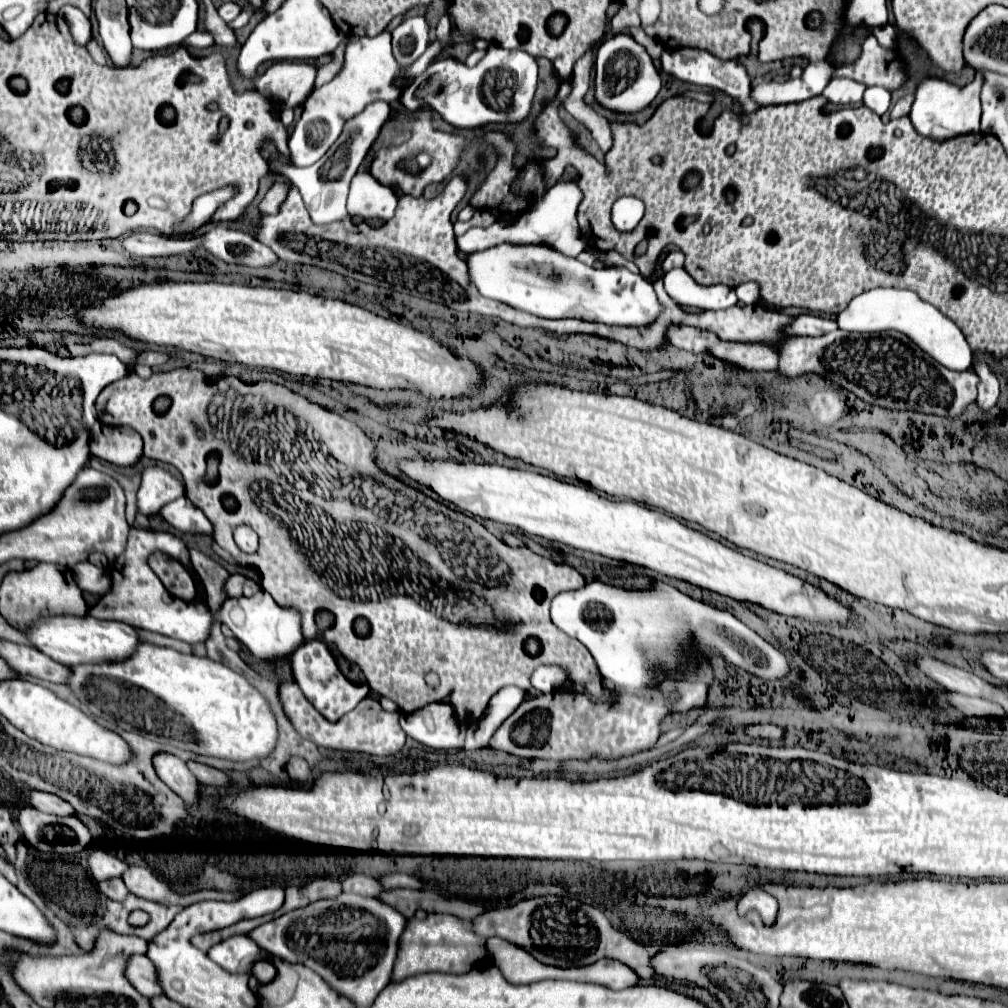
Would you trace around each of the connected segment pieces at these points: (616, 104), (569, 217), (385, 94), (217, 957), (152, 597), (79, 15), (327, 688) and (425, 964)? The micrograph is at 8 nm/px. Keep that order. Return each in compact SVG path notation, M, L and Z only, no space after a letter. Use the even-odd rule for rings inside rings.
M618 34L596 50L596 100L610 110L634 114L646 108L660 92L662 78L658 68L654 66L652 56L646 52L642 44L638 44L630 34Z
M558 182L538 200L538 204L534 204L514 222L494 222L488 228L470 228L466 234L462 234L458 238L458 250L462 254L470 254L474 250L490 248L498 242L514 242L514 244L542 242L542 244L554 246L556 250L562 250L564 254L578 256L588 246L588 242L586 242L586 238L582 238L582 232L576 222L576 208L578 208L580 200L582 200L582 192L576 186L576 182Z
M454 26L446 40L430 42L426 52L420 56L420 60L416 60L414 64L404 68L404 66L400 66L396 62L396 58L392 54L390 40L392 40L390 32L384 30L384 32L380 32L374 38L358 38L358 36L354 36L352 42L346 44L342 72L332 82L328 82L322 88L316 88L312 92L312 96L304 102L302 116L296 122L294 132L288 138L290 162L294 166L310 166L316 160L320 160L328 152L328 148L336 142L336 138L342 134L344 124L350 118L358 116L370 102L384 100L391 103L397 100L401 91L399 87L393 84L395 78L414 80L414 78L422 76L448 46L454 46L454 44L474 44L476 42L476 38L470 38L464 32L458 32L458 26Z
M238 934L212 946L208 950L208 958L226 972L242 974L242 972L250 972L252 962L262 958L262 948L250 936Z
M132 528L128 534L128 546L124 554L118 556L116 560L116 570L122 576L122 584L116 584L116 578L112 582L112 588L108 594L100 598L100 604L90 608L90 614L102 620L118 620L126 622L130 626L140 626L176 640L184 640L188 644L204 642L210 634L212 626L212 614L210 610L198 602L186 602L186 600L176 600L174 596L162 586L160 580L154 580L154 572L148 566L148 556L154 550L168 552L172 558L180 560L184 566L190 566L189 549L182 538L171 532L152 532L152 530L138 530Z
M64 6L60 10L60 16L68 22L74 42L84 48L90 42L90 38L92 38L92 26L90 26L88 16L82 10L74 8L74 6Z
M306 642L302 648L298 648L292 656L292 674L294 674L296 684L304 692L304 696L328 720L342 718L344 714L354 710L362 698L370 694L368 684L354 684L340 672L332 652L328 650L324 642Z
M428 914L426 920L410 918L408 928L400 938L400 950L398 950L398 958L394 966L394 982L404 980L406 976L412 976L412 974L422 974L422 972L452 972L452 974L466 972L482 964L482 960L484 960L484 938L474 936L474 932L470 930L470 922L462 918L454 918L450 914Z

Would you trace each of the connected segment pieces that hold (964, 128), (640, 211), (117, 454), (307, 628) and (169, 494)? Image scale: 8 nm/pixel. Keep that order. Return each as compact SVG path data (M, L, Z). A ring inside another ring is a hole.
M980 76L964 88L958 88L956 84L950 84L938 78L922 80L916 90L916 100L912 104L912 110L910 110L910 120L912 120L914 130L922 136L936 138L936 140L952 138L958 134L980 132L980 90L982 90Z
M632 196L619 198L611 211L612 222L620 232L634 230L634 226L640 222L642 216L644 216L644 204Z
M96 422L90 430L90 454L118 468L130 468L142 458L142 438L128 426Z
M302 614L302 634L306 640L316 640L316 614Z
M148 468L142 474L142 484L138 490L138 514L154 516L164 504L180 498L184 494L182 484L162 468Z

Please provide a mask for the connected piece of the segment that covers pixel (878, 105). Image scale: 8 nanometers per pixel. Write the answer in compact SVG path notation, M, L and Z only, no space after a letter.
M880 86L868 87L864 92L864 105L882 116L891 106L891 94Z

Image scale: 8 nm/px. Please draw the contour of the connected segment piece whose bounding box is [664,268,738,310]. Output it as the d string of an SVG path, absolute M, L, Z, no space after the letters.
M672 268L666 272L664 288L680 306L694 306L700 310L722 310L736 306L738 302L734 288L724 284L700 286L684 268Z

